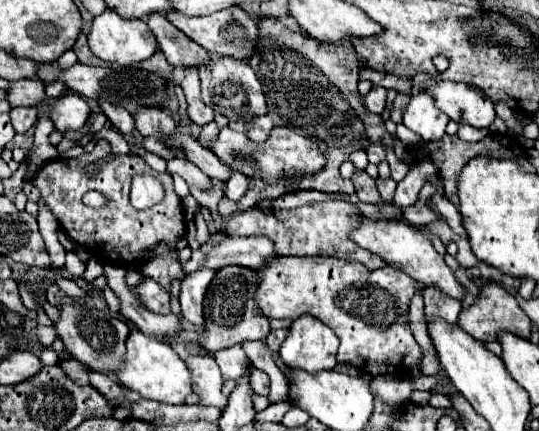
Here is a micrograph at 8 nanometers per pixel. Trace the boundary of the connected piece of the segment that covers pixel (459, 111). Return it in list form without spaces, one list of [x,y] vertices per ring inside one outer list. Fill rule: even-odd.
[[[418,73],[410,79],[412,83],[428,83],[428,93],[434,95],[436,105],[452,121],[472,127],[490,127],[494,121],[494,103],[482,95],[478,87],[456,81],[434,81],[426,73]]]

